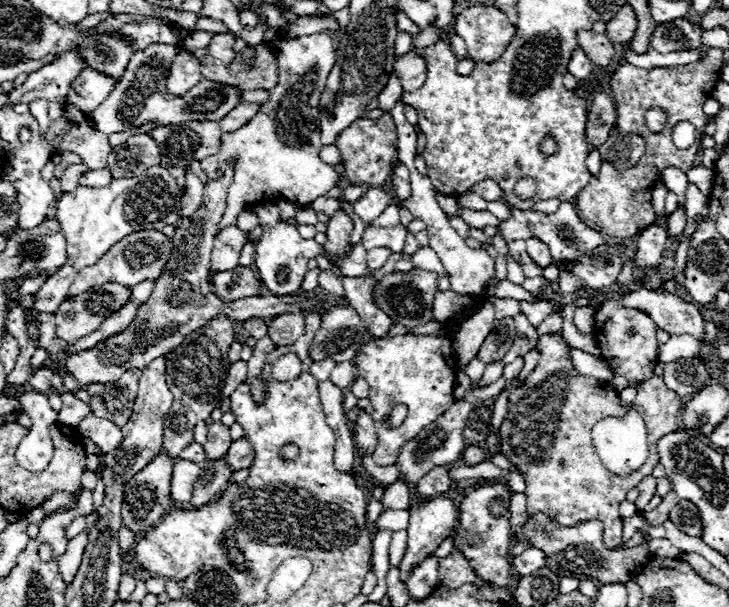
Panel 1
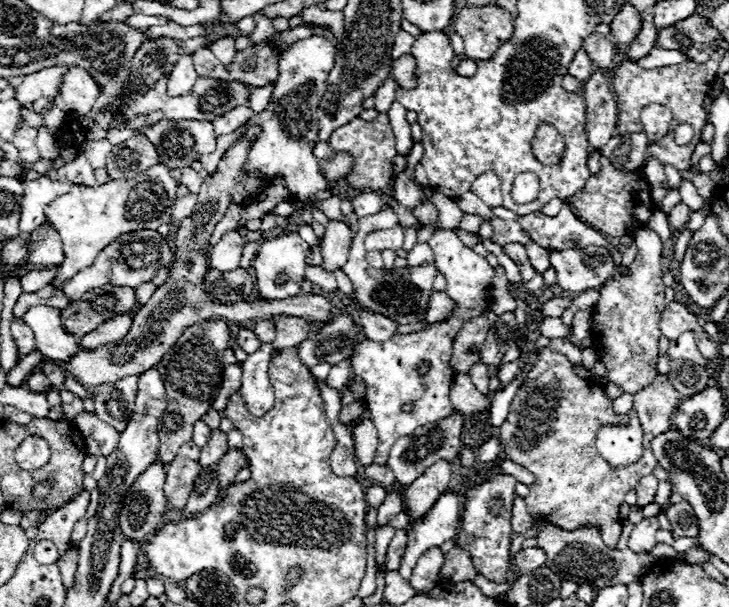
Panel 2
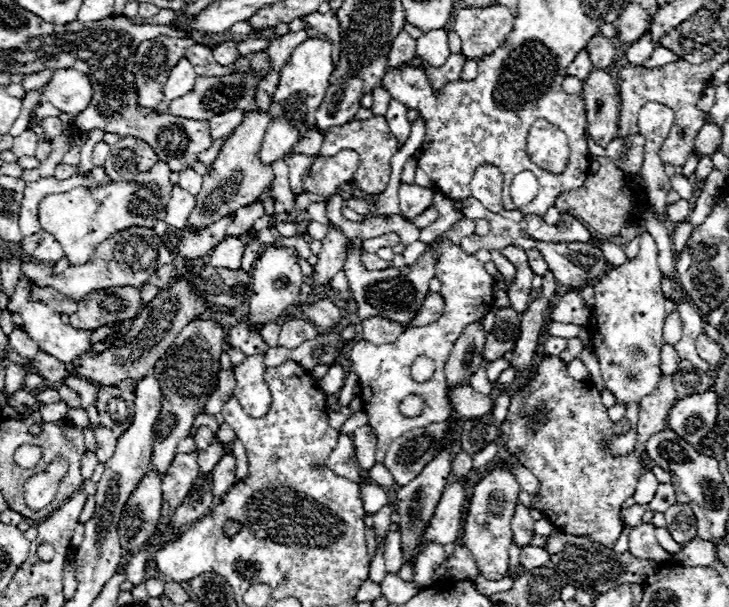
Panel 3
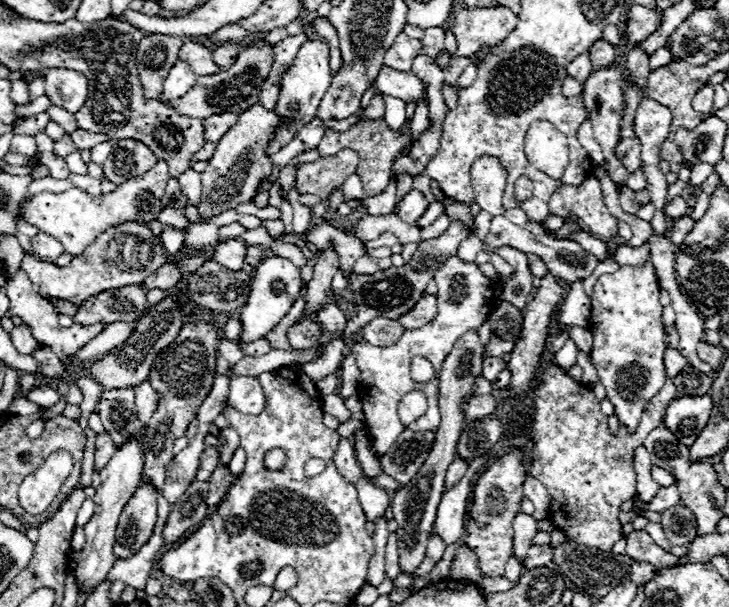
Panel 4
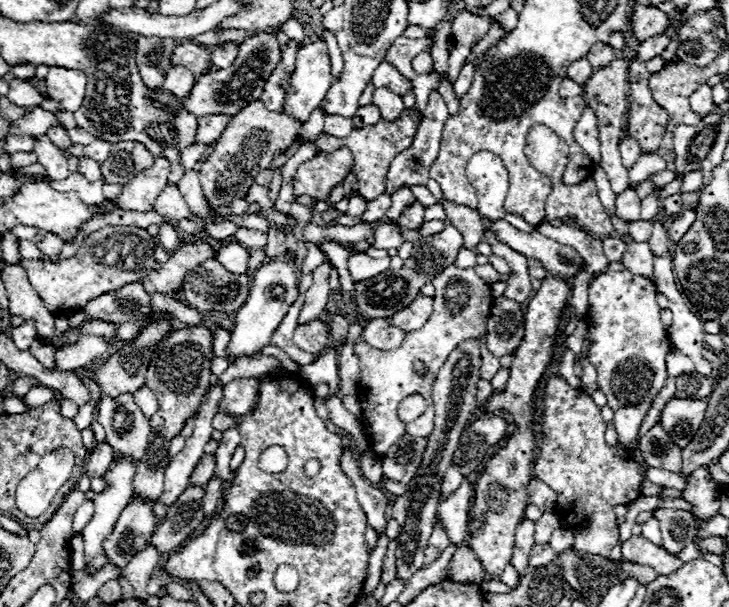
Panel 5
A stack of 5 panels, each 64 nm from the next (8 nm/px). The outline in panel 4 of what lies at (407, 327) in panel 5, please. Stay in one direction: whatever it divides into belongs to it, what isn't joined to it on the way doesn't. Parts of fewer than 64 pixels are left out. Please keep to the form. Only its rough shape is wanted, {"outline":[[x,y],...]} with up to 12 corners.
{"outline":[[424,294],[398,322],[416,330],[436,316],[436,296]]}

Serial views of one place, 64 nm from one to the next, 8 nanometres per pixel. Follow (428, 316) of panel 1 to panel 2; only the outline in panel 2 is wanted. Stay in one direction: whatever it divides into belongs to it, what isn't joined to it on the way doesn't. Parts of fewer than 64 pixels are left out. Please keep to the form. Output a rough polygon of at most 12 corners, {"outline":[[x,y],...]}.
{"outline":[[395,212],[359,217],[342,272],[360,308],[398,324],[422,320],[438,270],[368,268],[366,234]]}

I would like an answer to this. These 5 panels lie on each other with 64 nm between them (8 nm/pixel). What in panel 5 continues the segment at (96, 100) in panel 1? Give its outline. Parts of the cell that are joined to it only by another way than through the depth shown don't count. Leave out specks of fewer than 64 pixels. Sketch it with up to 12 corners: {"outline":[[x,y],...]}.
{"outline":[[52,66],[48,96],[68,112],[82,106],[86,74]]}

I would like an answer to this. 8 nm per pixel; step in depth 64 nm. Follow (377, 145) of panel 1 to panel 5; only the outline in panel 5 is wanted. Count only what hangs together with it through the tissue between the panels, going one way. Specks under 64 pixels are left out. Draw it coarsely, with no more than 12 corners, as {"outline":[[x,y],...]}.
{"outline":[[404,108],[396,122],[318,136],[318,151],[354,154],[358,196],[384,194],[396,154],[412,144],[420,116]]}

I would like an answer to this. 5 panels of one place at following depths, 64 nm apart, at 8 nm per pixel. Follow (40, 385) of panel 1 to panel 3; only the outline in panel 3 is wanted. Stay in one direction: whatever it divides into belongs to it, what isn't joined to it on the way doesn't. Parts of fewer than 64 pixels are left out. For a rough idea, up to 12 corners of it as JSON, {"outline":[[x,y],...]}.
{"outline":[[28,372],[24,376],[24,388],[30,392],[46,388],[46,380]]}

